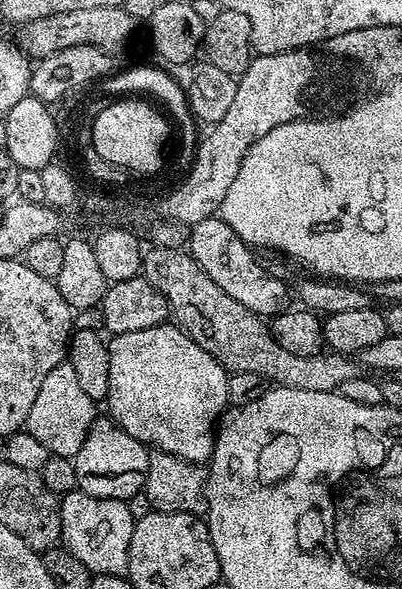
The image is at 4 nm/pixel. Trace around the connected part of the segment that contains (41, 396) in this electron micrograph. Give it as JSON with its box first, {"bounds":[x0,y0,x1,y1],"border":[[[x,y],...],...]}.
{"bounds":[25,361,96,459],"border":[[[64,361],[45,376],[45,381],[41,381],[41,390],[33,400],[33,409],[29,409],[25,430],[37,437],[37,441],[41,441],[41,445],[45,445],[45,449],[51,454],[71,459],[77,453],[77,449],[85,445],[85,437],[95,424],[95,407],[96,400],[81,390],[73,365]]]}

